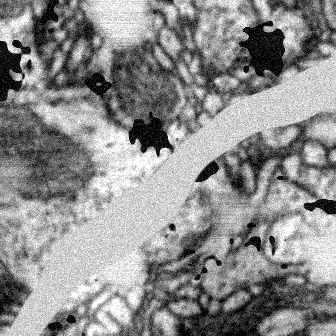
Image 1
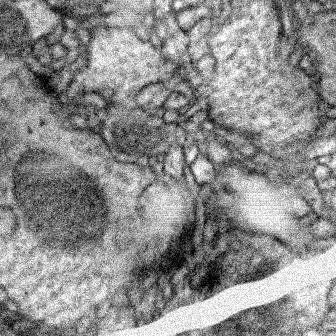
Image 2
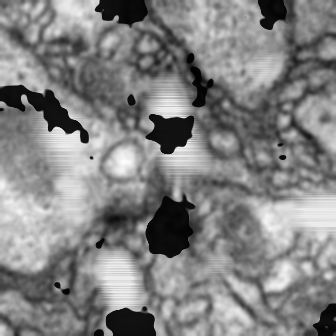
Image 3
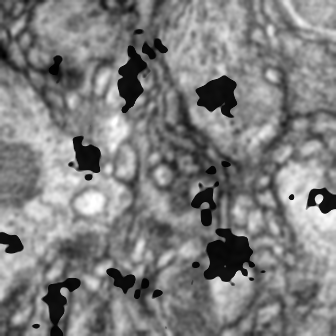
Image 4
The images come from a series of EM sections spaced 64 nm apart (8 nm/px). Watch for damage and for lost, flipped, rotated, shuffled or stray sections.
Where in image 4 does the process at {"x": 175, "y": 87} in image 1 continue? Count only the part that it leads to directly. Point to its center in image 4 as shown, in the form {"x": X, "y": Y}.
{"x": 115, "y": 129}

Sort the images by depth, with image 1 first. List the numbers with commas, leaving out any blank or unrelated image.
1, 2, 3, 4

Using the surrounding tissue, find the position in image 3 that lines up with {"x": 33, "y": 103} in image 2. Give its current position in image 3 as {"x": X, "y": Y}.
{"x": 10, "y": 59}

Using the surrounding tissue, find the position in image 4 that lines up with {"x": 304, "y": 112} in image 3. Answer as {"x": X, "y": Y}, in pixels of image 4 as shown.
{"x": 282, "y": 178}

